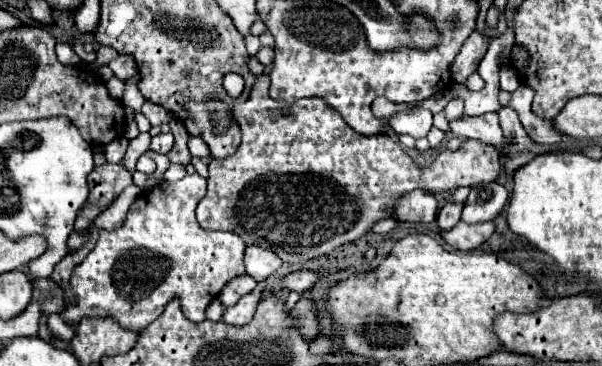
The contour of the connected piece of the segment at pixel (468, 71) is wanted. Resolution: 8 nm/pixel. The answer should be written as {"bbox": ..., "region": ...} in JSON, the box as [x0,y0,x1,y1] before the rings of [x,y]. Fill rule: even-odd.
{"bbox":[452,31,488,83],"region":[[[474,31],[468,41],[464,41],[460,53],[456,55],[456,61],[452,61],[452,79],[456,83],[464,83],[468,75],[472,75],[478,67],[478,61],[484,57],[488,49],[488,37],[482,37],[478,31]]]}

